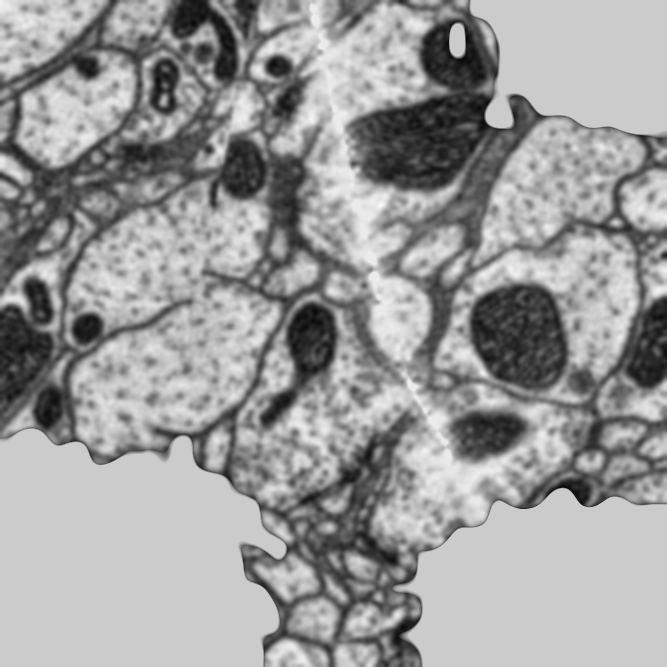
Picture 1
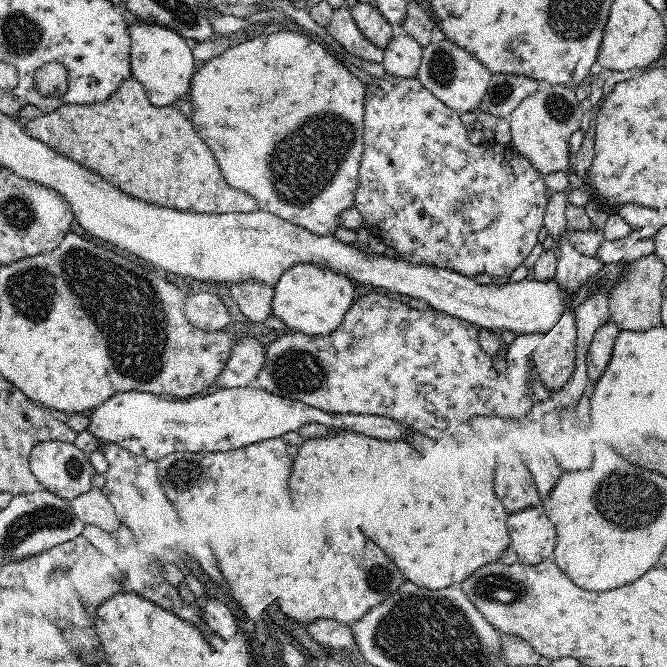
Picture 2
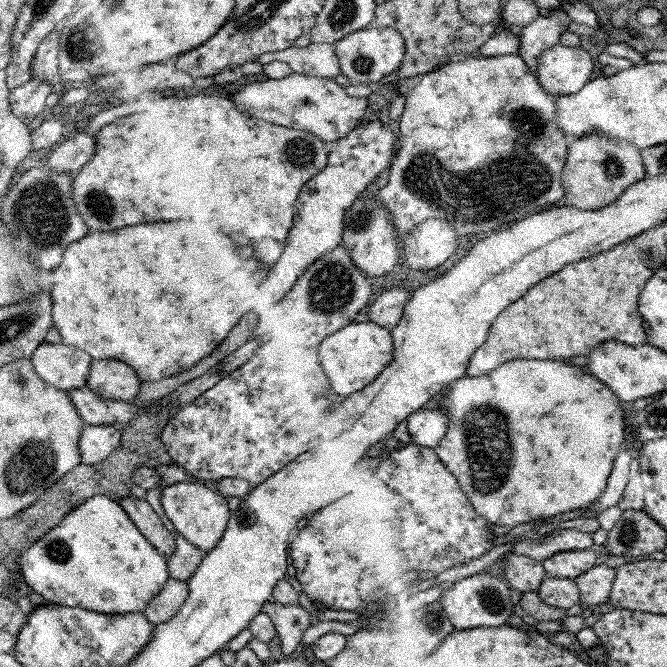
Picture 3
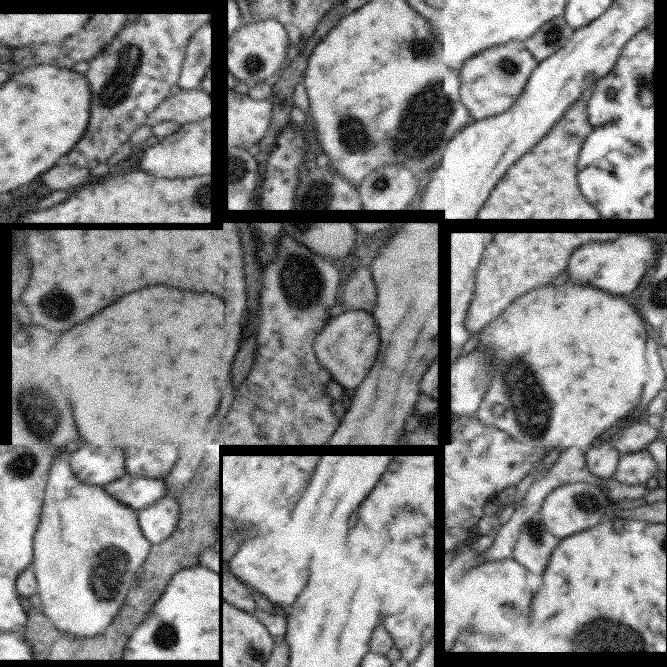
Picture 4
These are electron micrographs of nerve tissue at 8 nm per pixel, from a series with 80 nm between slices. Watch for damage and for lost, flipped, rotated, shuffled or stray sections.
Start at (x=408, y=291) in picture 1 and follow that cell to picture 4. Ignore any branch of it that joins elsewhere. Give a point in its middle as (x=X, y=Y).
(x=347, y=345)

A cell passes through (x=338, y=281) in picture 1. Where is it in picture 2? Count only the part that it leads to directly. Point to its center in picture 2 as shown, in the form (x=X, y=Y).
(x=247, y=360)

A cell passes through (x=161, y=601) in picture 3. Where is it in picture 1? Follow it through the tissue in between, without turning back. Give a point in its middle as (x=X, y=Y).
(x=317, y=618)

